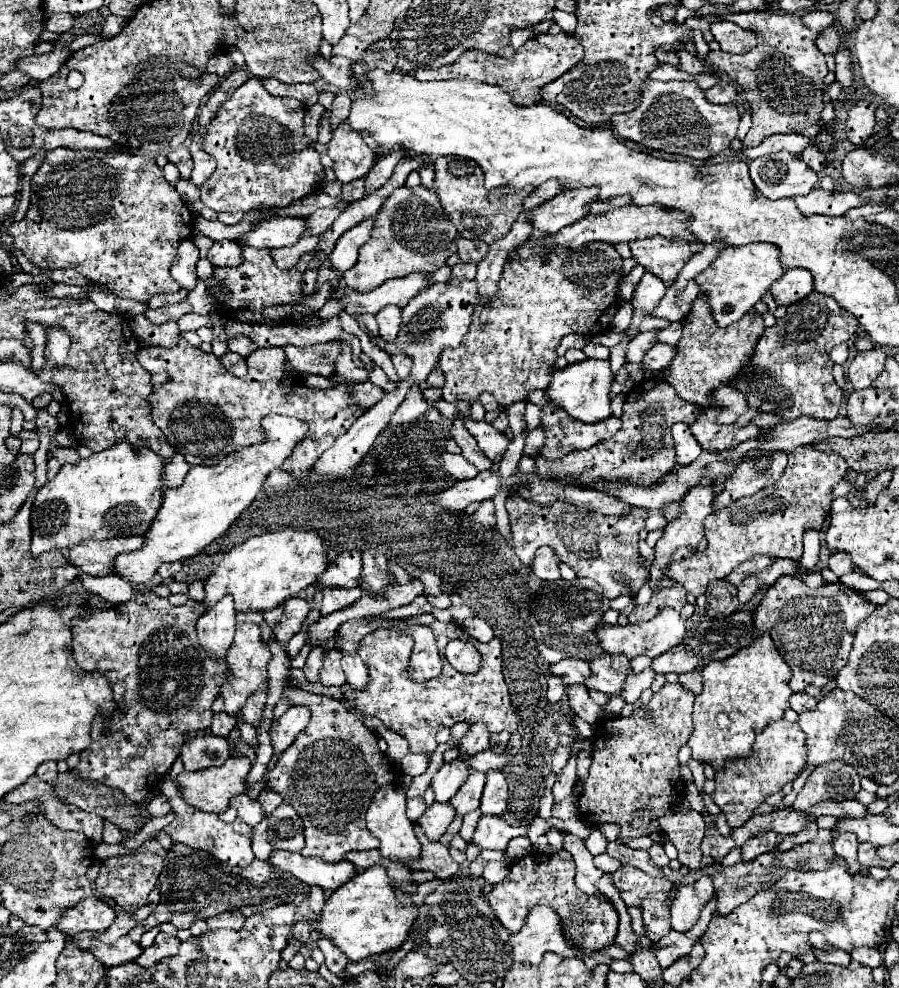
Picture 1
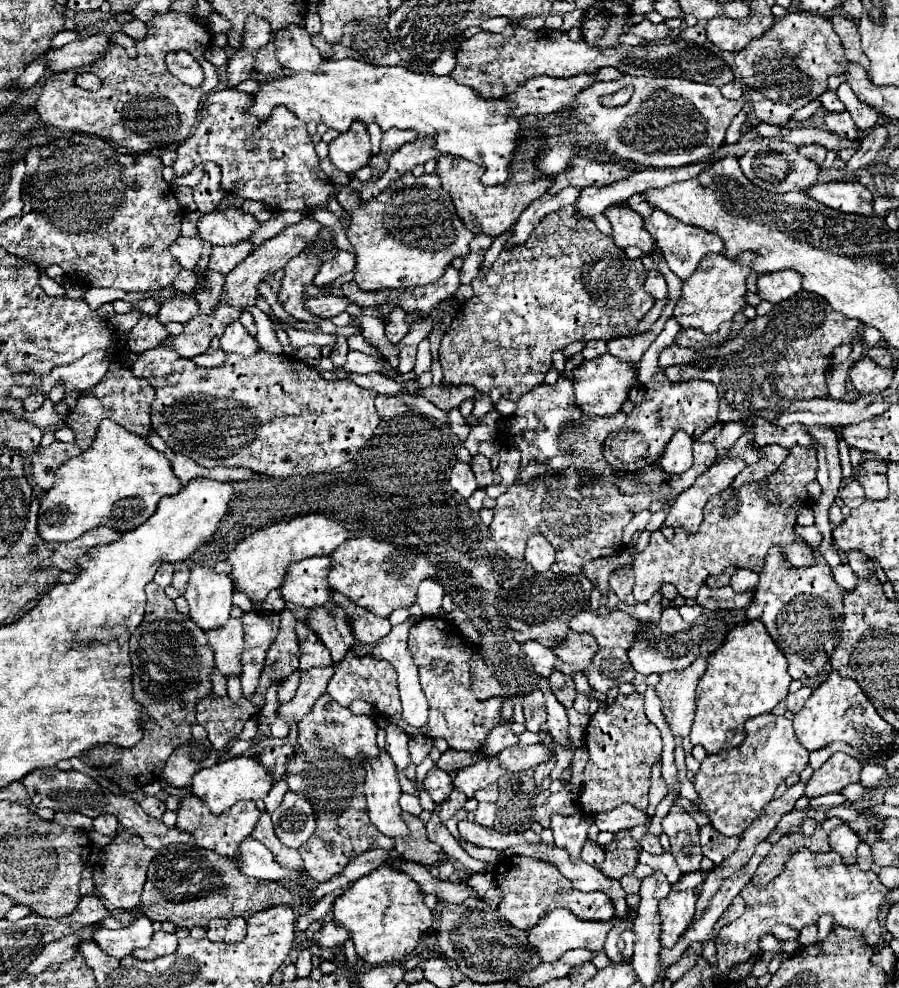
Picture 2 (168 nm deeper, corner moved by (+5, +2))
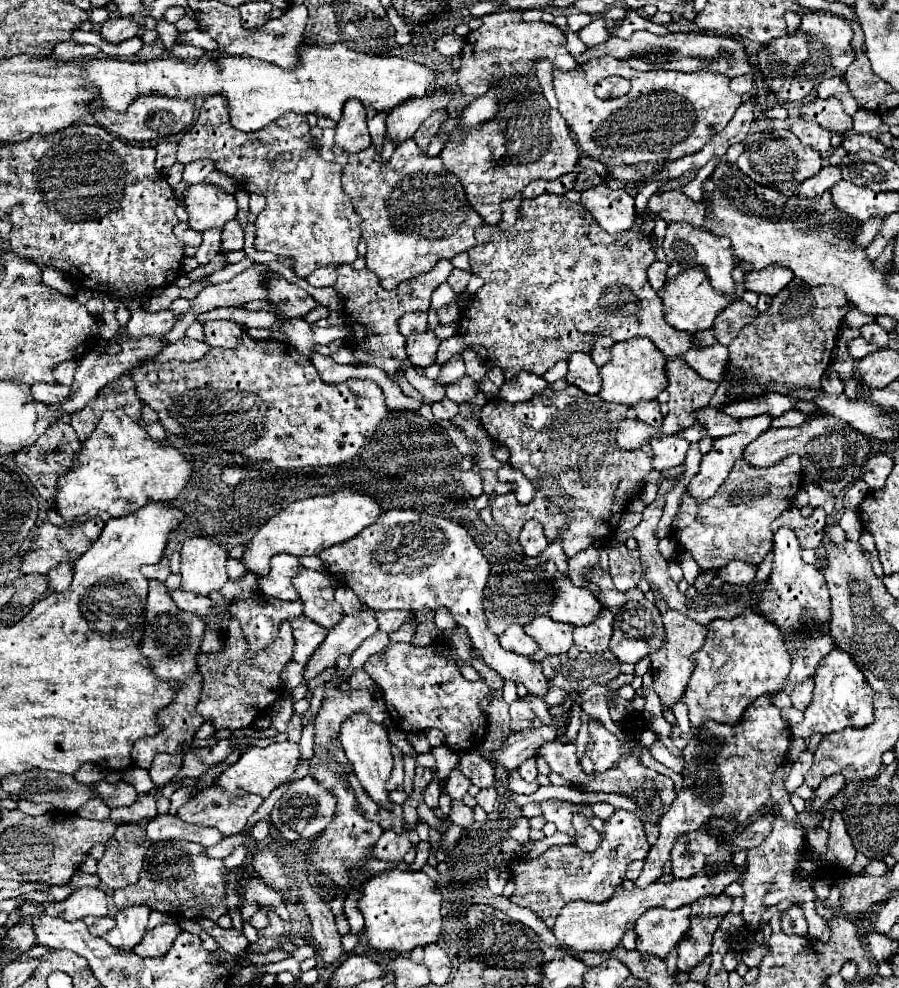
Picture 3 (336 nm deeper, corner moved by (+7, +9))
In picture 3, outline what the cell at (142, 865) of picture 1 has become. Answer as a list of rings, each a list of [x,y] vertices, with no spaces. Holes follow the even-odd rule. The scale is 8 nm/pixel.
[[[120,824],[114,836],[106,842],[106,852],[98,860],[96,874],[110,890],[128,888],[138,882],[148,848],[150,840],[146,840],[142,826]]]

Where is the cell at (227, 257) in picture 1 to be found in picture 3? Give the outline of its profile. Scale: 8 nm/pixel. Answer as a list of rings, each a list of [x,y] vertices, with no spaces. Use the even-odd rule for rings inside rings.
[[[238,220],[228,222],[222,228],[222,246],[220,248],[222,248],[222,254],[228,254],[228,252],[244,248],[244,230],[238,224]]]

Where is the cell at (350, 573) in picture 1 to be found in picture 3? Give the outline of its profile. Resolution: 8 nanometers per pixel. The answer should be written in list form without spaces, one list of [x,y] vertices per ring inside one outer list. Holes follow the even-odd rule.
[[[276,554],[270,562],[270,574],[266,578],[258,578],[260,588],[266,596],[274,596],[280,600],[298,600],[298,592],[292,586],[292,580],[304,570],[298,558],[290,554]]]

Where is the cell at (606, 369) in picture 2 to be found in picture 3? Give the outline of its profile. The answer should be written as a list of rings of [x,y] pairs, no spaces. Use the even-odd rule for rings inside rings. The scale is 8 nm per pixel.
[[[648,338],[616,342],[610,348],[610,360],[600,366],[600,378],[602,390],[598,392],[598,398],[626,406],[632,406],[640,400],[654,400],[668,384],[664,372],[664,356]]]

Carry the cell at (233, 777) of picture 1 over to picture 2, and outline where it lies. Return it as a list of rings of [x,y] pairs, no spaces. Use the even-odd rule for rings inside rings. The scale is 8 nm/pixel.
[[[232,757],[224,763],[216,763],[208,769],[202,769],[194,775],[190,791],[200,797],[212,813],[222,813],[230,809],[240,799],[264,799],[274,785],[274,775],[270,769],[266,769],[256,757]]]

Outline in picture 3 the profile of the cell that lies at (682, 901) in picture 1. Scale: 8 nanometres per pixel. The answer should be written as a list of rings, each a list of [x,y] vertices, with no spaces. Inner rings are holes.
[[[690,904],[676,910],[664,906],[648,908],[636,922],[636,948],[658,958],[666,958],[668,952],[684,938],[690,926]]]

